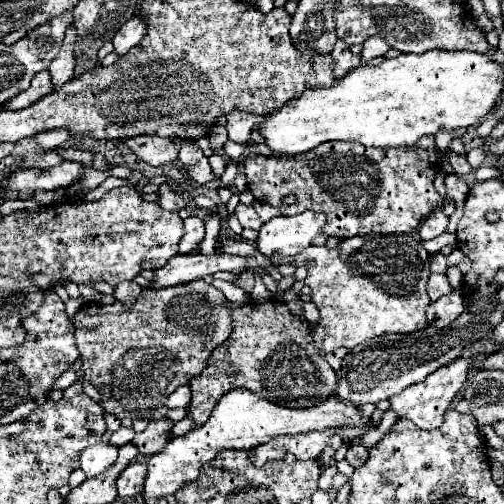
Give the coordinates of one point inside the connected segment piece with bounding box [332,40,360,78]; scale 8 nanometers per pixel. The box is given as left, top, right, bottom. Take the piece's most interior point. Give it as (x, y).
(343, 59)

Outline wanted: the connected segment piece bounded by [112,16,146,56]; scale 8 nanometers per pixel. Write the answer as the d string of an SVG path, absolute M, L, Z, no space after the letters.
M140 16L130 18L130 20L116 32L116 36L112 38L114 52L120 54L120 56L126 54L132 46L136 46L136 44L140 42L140 38L144 36L144 32L146 32L146 26L144 26L142 18L140 18Z

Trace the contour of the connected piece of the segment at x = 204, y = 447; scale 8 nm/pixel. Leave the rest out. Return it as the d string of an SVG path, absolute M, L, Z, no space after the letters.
M234 388L218 400L206 424L202 424L200 428L192 428L188 434L180 438L172 438L162 452L148 458L148 476L144 482L142 498L160 500L170 494L176 494L180 486L188 482L196 482L200 470L226 448L248 450L252 446L270 442L274 436L324 430L328 426L364 428L364 422L360 420L360 410L354 404L346 404L336 396L330 396L326 398L326 402L320 402L318 406L310 406L310 408L286 408L286 406L272 404L264 398L258 398L246 388Z

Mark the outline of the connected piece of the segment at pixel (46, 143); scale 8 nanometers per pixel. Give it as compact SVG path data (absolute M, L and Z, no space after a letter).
M48 130L48 132L40 132L38 136L34 136L36 144L38 144L42 150L58 148L58 146L66 144L68 138L70 138L70 134L64 132L64 130Z

